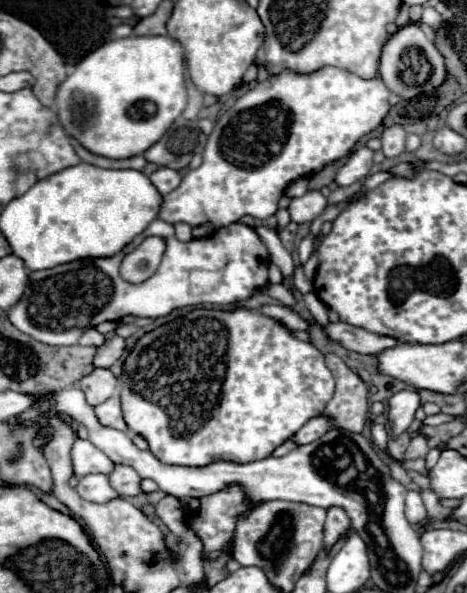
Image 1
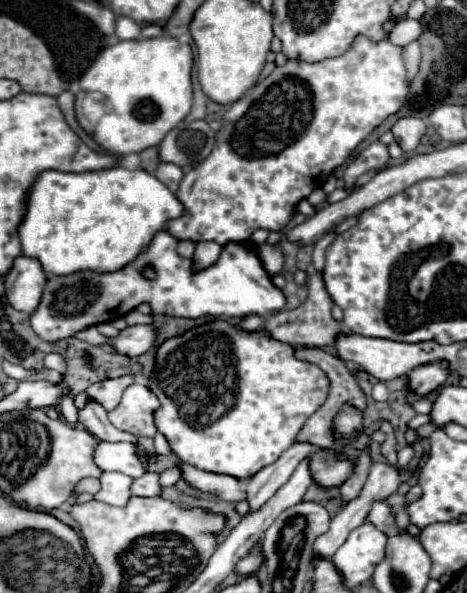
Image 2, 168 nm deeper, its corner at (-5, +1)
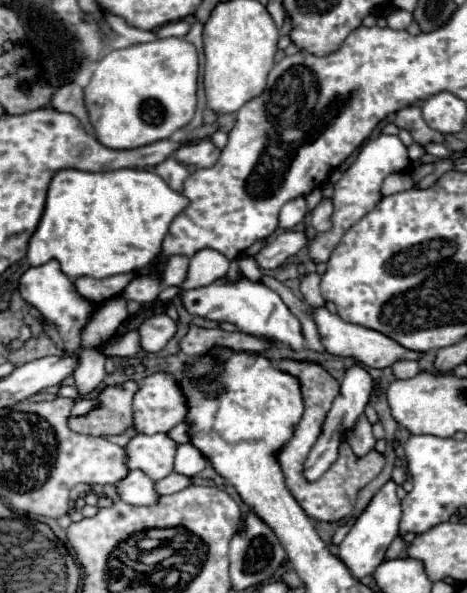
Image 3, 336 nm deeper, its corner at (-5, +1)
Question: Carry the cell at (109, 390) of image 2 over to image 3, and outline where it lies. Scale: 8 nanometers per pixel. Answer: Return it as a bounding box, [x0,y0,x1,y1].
[69,382,137,436]

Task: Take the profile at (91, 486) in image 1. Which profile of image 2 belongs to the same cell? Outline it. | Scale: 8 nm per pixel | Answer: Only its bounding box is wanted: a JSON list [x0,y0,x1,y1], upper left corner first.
[95,472,131,506]

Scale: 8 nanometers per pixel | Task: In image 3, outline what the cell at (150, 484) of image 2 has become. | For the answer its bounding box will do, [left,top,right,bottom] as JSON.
[155,472,193,494]

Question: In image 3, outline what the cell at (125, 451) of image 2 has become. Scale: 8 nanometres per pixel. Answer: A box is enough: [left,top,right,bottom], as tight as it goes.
[125,432,179,480]

